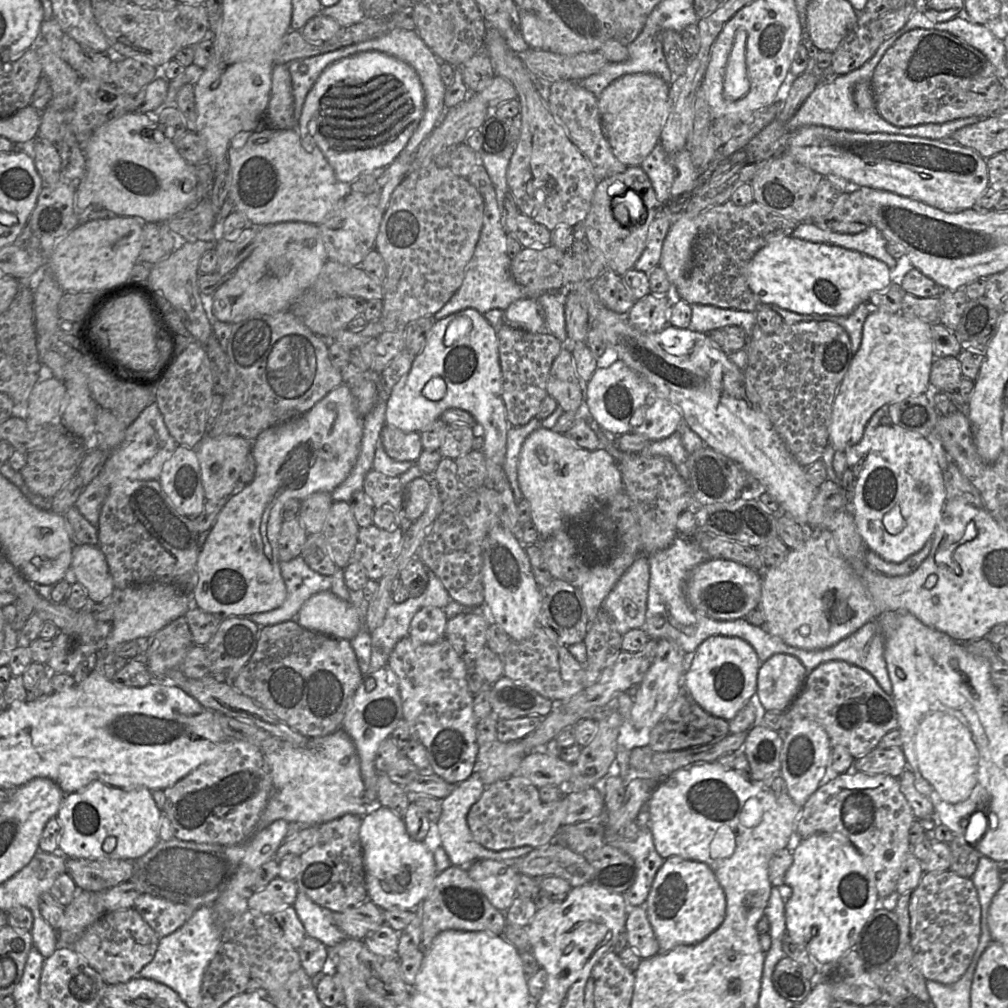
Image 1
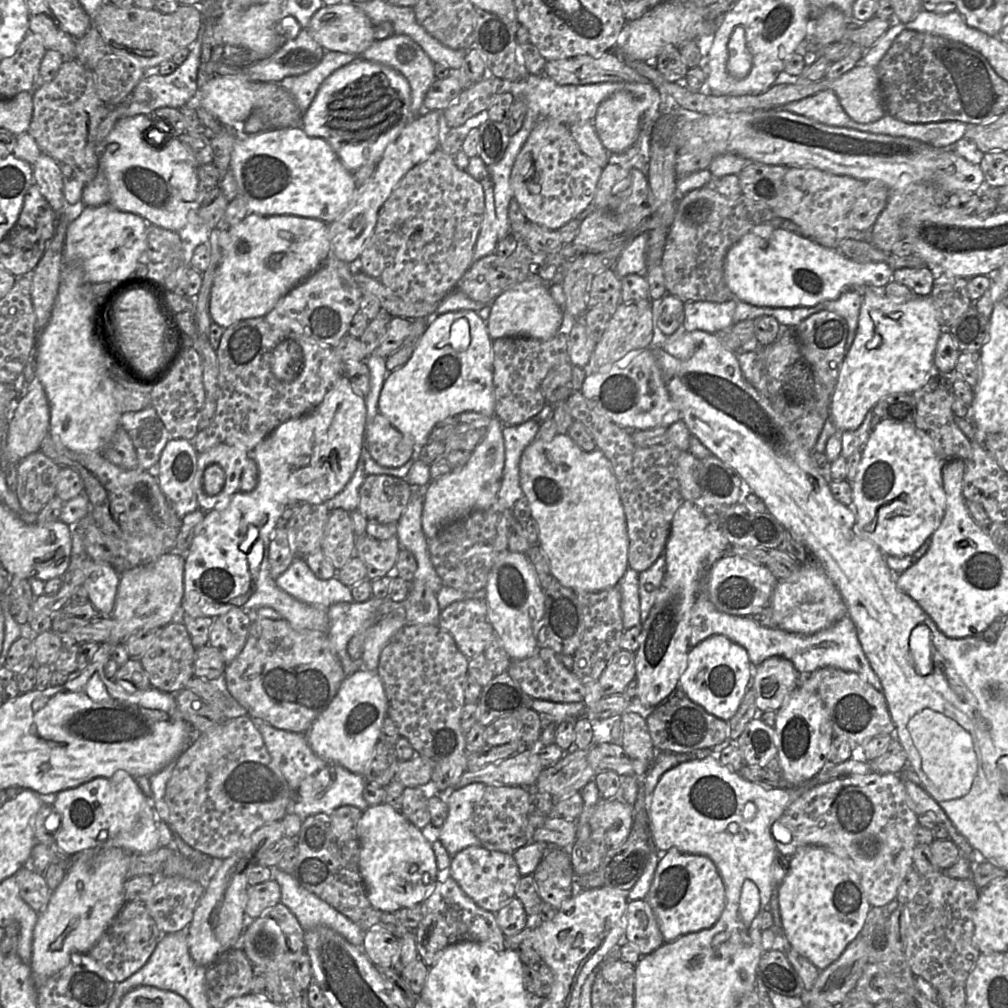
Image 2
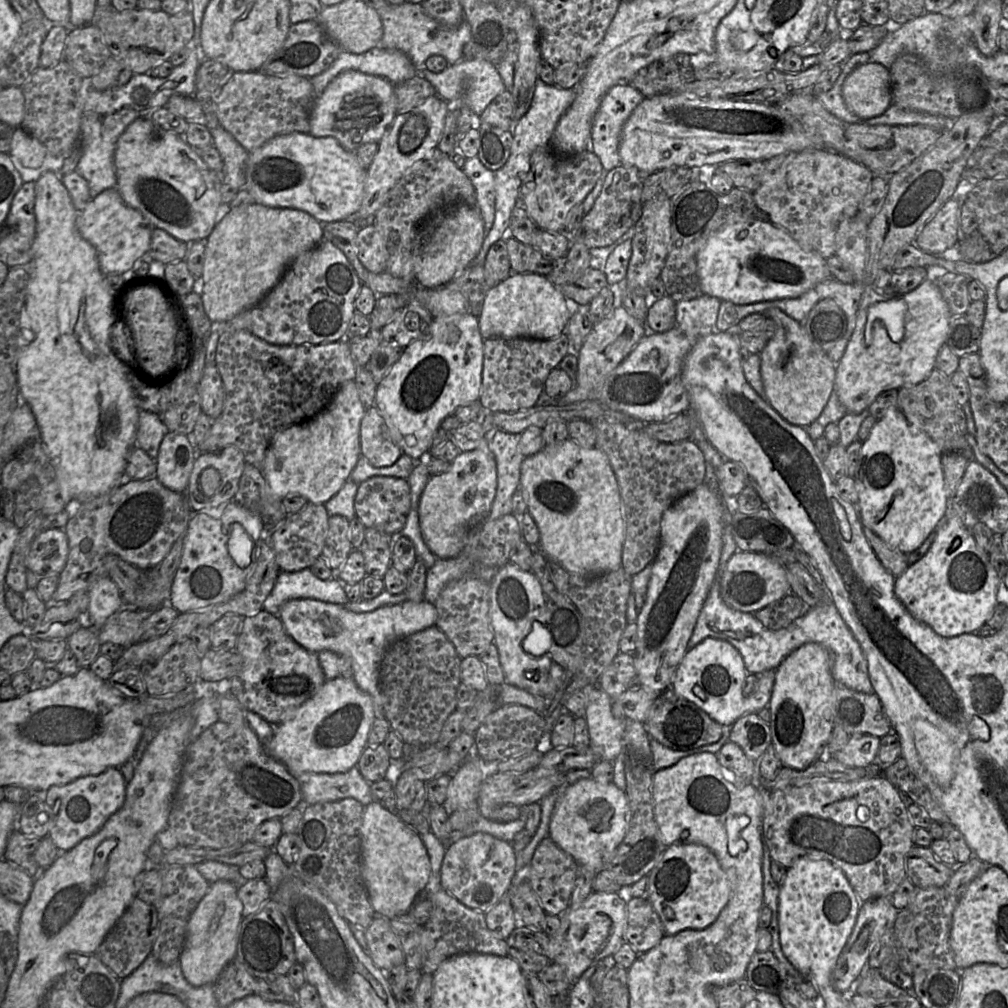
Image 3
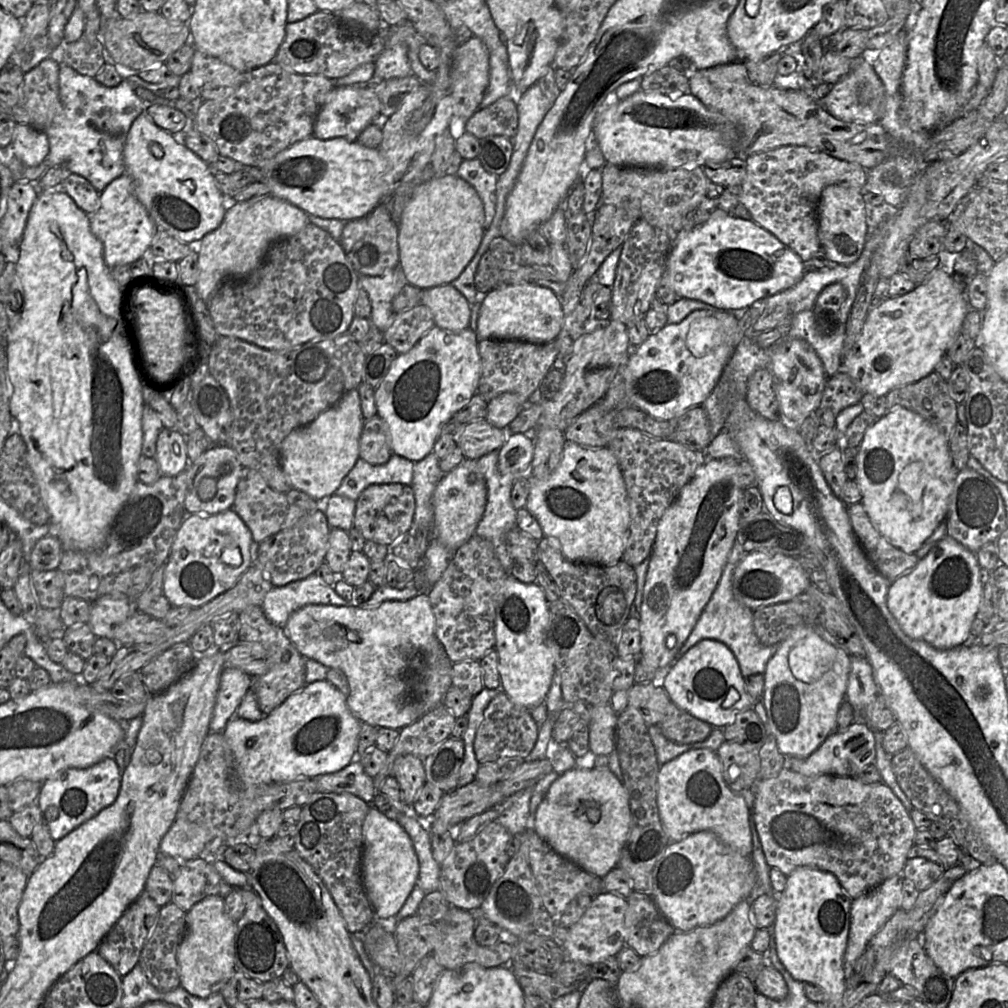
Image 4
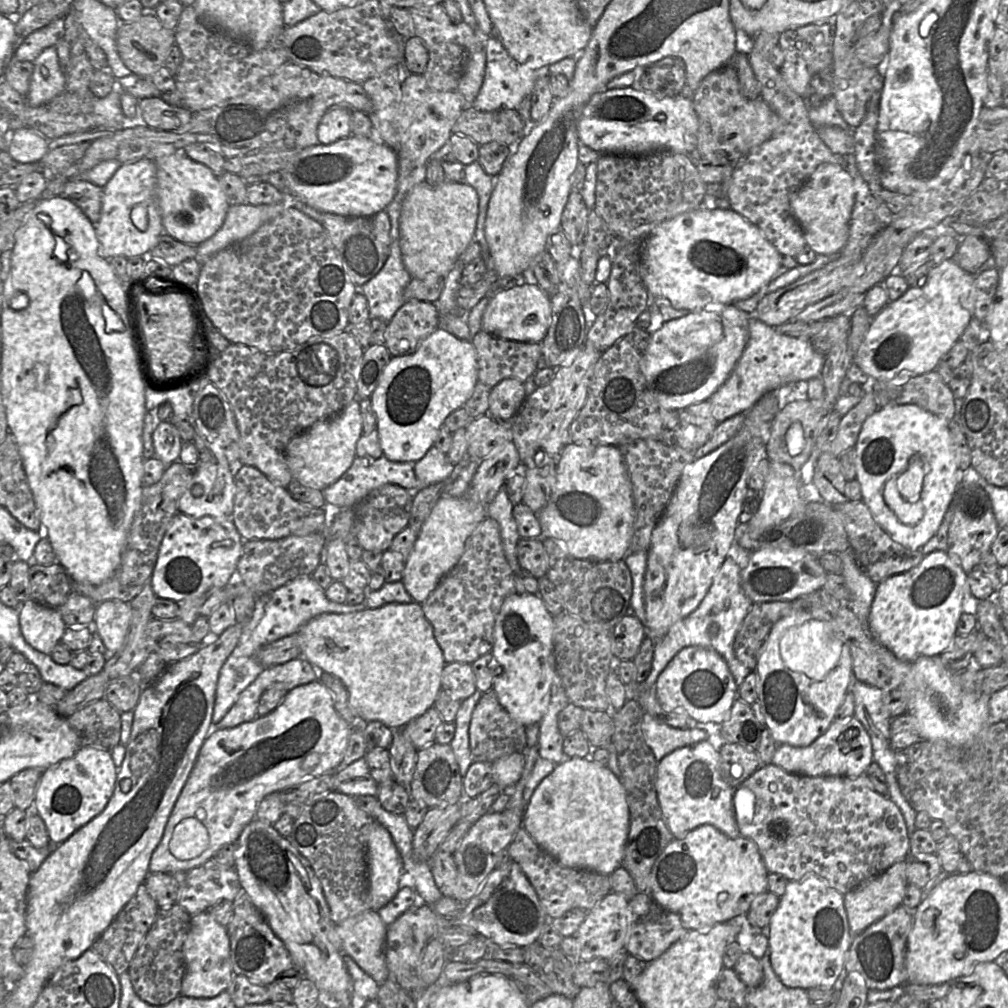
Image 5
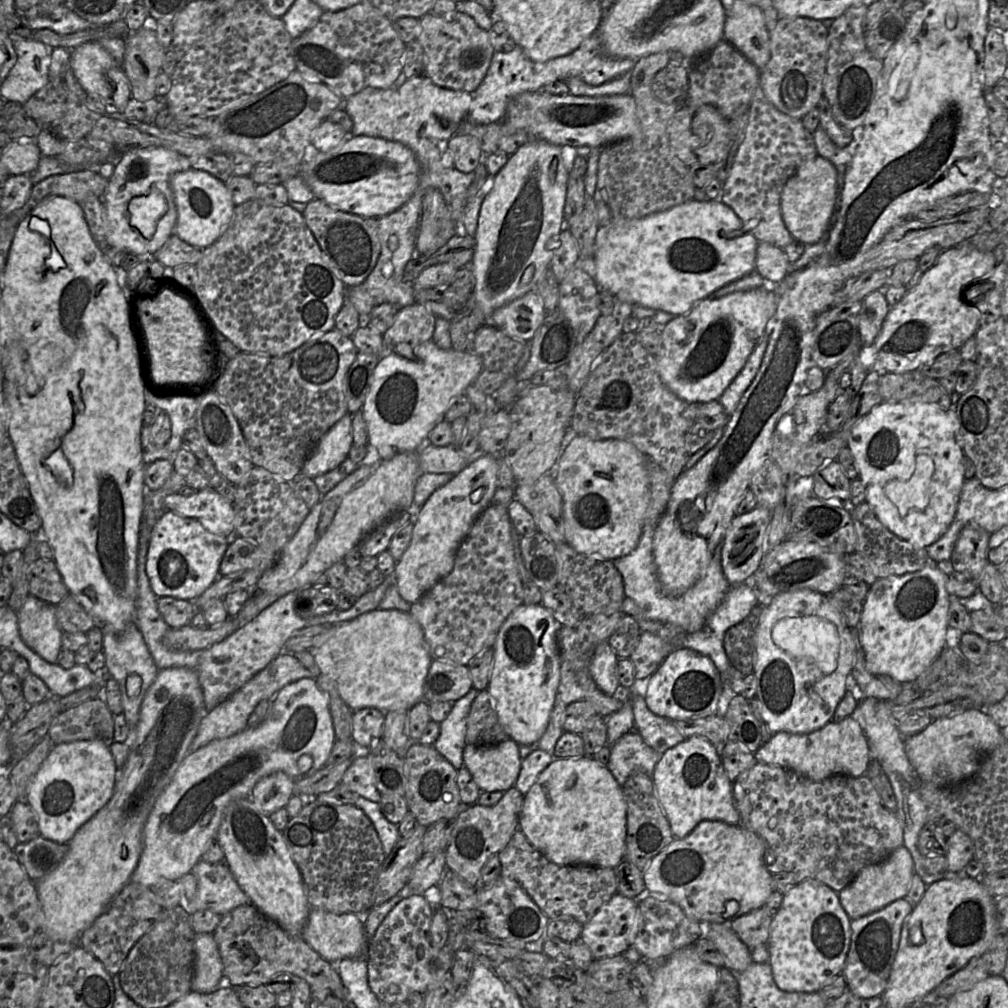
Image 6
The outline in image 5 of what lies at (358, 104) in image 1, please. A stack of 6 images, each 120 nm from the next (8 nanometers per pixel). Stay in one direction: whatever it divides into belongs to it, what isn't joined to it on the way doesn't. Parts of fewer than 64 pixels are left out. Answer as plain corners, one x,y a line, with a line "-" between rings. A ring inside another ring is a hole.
343,107
329,109
321,118
317,129
319,144
328,145
351,135
351,110

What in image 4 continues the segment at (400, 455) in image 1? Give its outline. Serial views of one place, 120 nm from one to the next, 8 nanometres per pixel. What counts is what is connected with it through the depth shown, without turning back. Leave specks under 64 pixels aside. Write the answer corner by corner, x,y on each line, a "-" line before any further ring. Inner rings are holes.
379,415
365,421
359,442
359,456
370,464
385,464
392,456
388,427

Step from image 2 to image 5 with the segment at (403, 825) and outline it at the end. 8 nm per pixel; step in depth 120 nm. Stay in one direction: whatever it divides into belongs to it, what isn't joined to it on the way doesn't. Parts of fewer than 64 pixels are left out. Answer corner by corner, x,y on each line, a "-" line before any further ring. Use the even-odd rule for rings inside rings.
375,819
369,827
367,863
372,910
378,911
398,893
403,862
391,834

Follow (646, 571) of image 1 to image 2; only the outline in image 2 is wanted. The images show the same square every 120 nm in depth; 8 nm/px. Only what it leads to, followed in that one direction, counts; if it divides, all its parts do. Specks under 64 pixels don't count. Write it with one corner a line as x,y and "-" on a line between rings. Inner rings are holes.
628,567
620,581
622,623
625,630
641,626
639,573

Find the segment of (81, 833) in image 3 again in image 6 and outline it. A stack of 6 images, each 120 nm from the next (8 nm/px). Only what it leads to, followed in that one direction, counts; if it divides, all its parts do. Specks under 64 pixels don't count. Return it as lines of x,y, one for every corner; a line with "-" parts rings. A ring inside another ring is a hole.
81,740
56,744
31,780
26,801
37,815
40,836
58,844
68,843
87,821
99,812
112,798
119,770
110,748
99,740

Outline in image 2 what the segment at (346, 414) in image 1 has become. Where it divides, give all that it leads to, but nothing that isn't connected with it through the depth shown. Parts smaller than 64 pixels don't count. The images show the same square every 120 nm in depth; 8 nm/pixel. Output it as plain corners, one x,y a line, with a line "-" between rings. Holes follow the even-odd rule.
342,376
319,406
281,424
256,446
251,452
259,476
255,489
248,493
237,491
219,508
205,512
203,521
196,528
196,535
185,554
184,596
181,604
184,613
193,617
217,618
234,608
250,612
270,607
297,630
328,632
327,608
303,603
276,585
270,575
269,543
287,504
326,503
345,488
356,470
364,447
366,415
364,398
354,390
350,380

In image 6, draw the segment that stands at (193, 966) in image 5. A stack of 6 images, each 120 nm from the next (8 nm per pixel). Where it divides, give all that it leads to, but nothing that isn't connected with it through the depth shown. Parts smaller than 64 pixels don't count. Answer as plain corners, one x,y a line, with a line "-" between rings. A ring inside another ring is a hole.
196,934
194,976
191,991
211,993
223,983
223,963
213,934

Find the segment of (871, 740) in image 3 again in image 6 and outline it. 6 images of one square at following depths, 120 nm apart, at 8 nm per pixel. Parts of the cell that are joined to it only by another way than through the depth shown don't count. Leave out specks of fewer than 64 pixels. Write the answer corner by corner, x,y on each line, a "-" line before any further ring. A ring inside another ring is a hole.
850,716
839,722
831,720
824,727
808,734
777,732
754,755
757,762
790,769
811,780
823,780
834,775
865,775
873,757
862,722
857,716

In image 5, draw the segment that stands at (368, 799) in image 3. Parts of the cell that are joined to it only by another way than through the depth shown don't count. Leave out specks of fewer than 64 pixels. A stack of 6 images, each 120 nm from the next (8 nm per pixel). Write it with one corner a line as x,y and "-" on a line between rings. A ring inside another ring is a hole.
365,757
334,772
333,790
349,796
377,796
377,782
369,772

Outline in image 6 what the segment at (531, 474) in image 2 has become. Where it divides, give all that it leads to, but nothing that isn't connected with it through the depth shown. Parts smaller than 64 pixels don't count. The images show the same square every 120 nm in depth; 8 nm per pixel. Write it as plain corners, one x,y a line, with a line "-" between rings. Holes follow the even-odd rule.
576,435
554,470
562,499
565,542
578,553
614,560
638,545
649,506
649,458
626,440
592,440

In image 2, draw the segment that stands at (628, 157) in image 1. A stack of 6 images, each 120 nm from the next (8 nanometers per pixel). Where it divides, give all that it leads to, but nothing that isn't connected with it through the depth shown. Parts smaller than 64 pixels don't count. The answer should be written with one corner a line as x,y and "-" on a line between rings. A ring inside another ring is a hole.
625,91
614,93
601,103
593,124
611,154
623,153
635,144
642,114
643,103

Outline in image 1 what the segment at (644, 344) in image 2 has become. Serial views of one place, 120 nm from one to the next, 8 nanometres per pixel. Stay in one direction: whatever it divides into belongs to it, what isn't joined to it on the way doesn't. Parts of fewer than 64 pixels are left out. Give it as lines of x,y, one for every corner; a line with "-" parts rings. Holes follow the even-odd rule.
652,294
638,300
628,312
630,323
643,333
656,333
669,324
672,302
667,294

